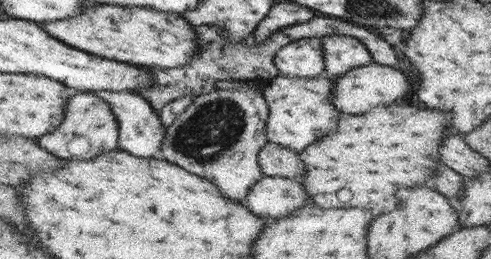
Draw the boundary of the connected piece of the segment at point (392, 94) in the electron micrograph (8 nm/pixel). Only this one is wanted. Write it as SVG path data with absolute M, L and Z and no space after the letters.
M376 62L356 67L354 70L350 70L346 74L333 79L336 79L334 81L334 104L342 112L346 112L346 115L362 114L362 112L374 110L376 107L394 103L396 98L406 96L408 88L410 88L406 74L402 74L400 70L394 70L390 66L376 64Z

